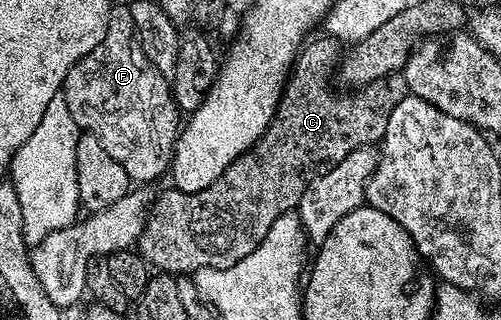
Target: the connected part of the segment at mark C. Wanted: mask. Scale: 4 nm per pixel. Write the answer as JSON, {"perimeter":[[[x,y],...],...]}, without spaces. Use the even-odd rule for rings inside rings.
{"perimeter":[[[320,36],[319,40],[311,39],[297,53],[296,63],[286,87],[282,89],[272,122],[250,151],[236,158],[236,162],[232,162],[232,166],[228,166],[224,174],[204,190],[181,192],[170,186],[167,192],[159,196],[157,193],[147,215],[142,237],[136,245],[137,251],[151,269],[162,274],[193,274],[202,267],[226,268],[240,262],[252,253],[256,242],[268,234],[276,218],[297,209],[304,190],[316,178],[332,170],[332,166],[344,162],[352,150],[368,148],[381,141],[382,135],[388,130],[388,118],[392,118],[392,110],[396,110],[396,106],[400,106],[408,94],[405,78],[400,74],[385,76],[351,91],[351,96],[337,96],[330,79],[333,76],[335,79],[339,71],[344,48],[333,36]]]}

